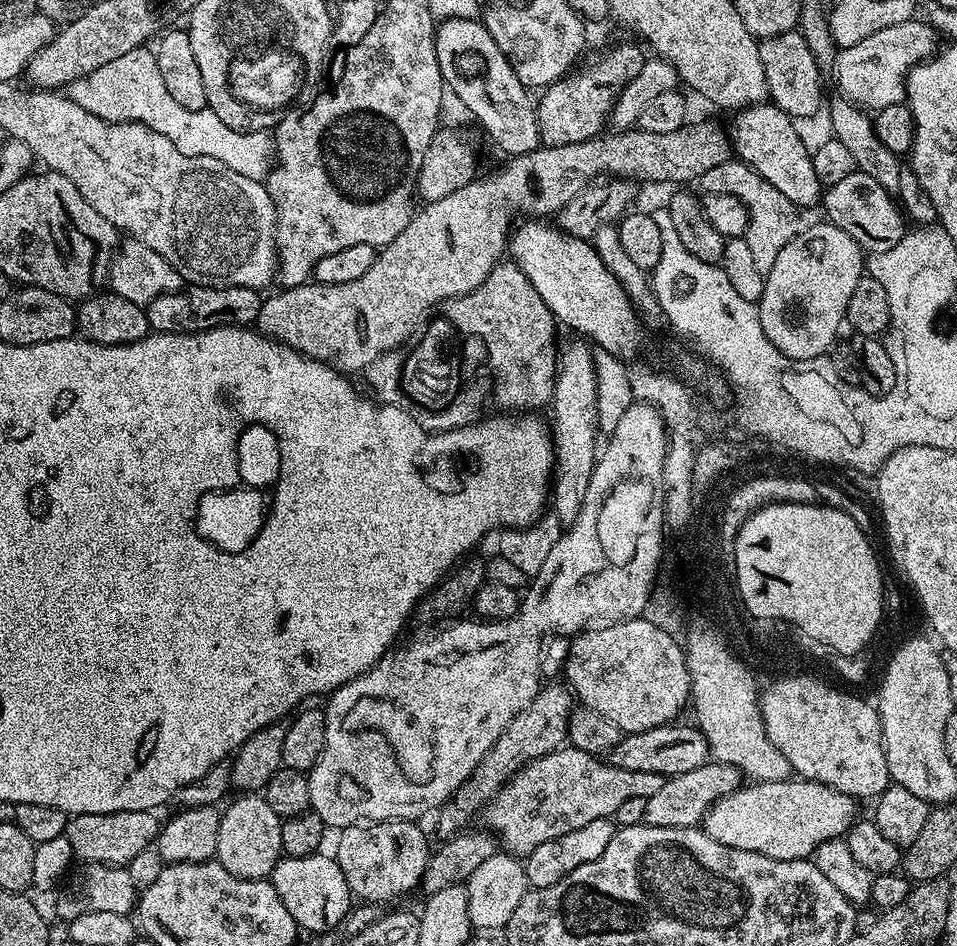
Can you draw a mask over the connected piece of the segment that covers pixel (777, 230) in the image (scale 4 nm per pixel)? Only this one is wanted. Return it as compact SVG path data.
M730 158L706 170L702 180L703 183L712 184L708 185L711 191L734 194L734 198L738 198L747 206L748 228L744 231L742 239L746 242L746 246L750 246L754 266L768 273L770 266L774 266L774 261L782 251L782 246L786 246L786 242L790 242L796 237L797 232L801 231L801 209L797 208L794 202L790 202L786 194L780 193L775 186L770 186L770 182L762 174L755 172L750 165L743 164L739 158Z

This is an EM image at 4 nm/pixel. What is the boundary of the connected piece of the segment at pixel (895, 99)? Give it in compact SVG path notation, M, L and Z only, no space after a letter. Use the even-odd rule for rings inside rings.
M913 18L906 22L898 22L898 26L886 26L886 30L877 30L870 38L862 38L862 42L854 42L854 46L837 51L834 61L836 84L840 87L839 95L865 110L879 110L886 106L903 104L906 100L908 75L914 66L932 59L938 51L938 34L923 19Z

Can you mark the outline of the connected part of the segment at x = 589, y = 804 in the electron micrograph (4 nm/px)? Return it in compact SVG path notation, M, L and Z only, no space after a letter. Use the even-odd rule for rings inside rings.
M561 746L542 758L531 760L497 790L482 809L483 827L498 837L499 847L503 851L517 858L526 858L534 849L542 846L542 842L550 842L550 838L562 838L562 834L570 834L570 830L579 830L581 826L587 826L595 820L612 818L618 806L630 798L649 800L664 781L665 777L658 774L650 774L646 770L622 770L599 755L571 746Z

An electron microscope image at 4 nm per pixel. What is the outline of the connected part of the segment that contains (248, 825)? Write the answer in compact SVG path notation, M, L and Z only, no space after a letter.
M240 794L220 813L215 861L230 874L247 880L267 880L282 858L282 817L274 814L262 794Z

